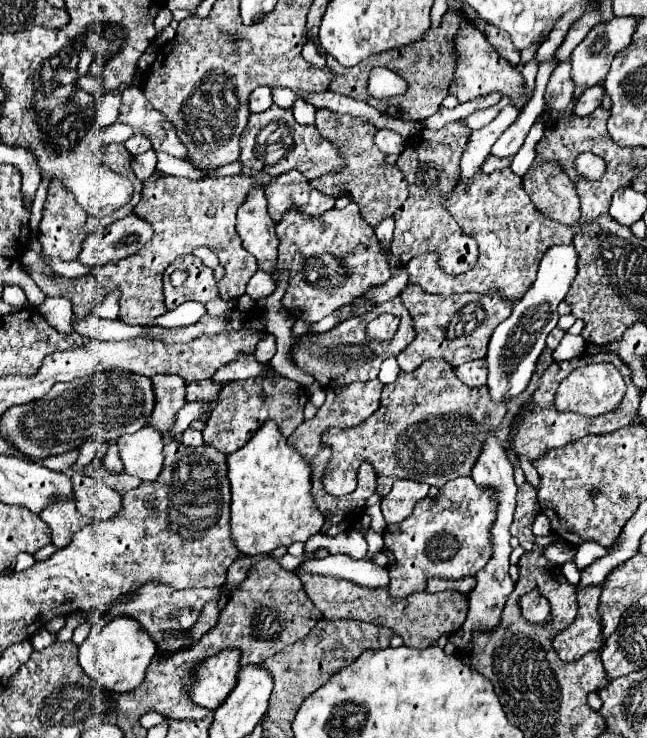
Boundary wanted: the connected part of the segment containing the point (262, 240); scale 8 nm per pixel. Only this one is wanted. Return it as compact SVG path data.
M254 186L238 208L236 232L242 238L244 248L258 260L258 268L272 272L272 266L276 266L278 238L260 186Z

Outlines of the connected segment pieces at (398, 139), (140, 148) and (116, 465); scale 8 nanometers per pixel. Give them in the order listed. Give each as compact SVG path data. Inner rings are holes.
M380 130L374 136L374 144L384 152L384 154L400 154L404 150L404 138L396 132L390 130Z
M134 134L134 136L130 136L130 138L124 142L124 146L126 146L126 150L128 150L132 156L142 154L142 152L146 152L146 150L152 148L150 140L148 140L146 136L142 136L142 134Z
M112 444L112 446L108 446L108 450L106 450L104 466L108 468L108 472L110 472L110 474L120 474L120 472L124 472L124 466L120 466L118 450L116 450L116 446L114 446L114 444Z

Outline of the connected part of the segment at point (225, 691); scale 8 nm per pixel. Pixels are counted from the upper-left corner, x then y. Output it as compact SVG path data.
M224 648L218 654L204 658L202 662L198 662L194 666L194 678L188 688L190 700L198 706L204 706L204 708L218 708L220 702L224 702L224 698L230 694L232 686L236 684L236 670L238 668L240 668L240 650L234 650L234 648Z

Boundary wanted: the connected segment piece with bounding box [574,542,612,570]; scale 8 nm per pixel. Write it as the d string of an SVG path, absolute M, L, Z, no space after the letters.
M584 542L584 544L578 546L578 552L576 552L574 560L576 560L576 566L582 570L584 566L592 564L594 560L598 560L598 558L602 558L602 556L606 556L610 552L612 552L612 548L602 548L596 542Z

